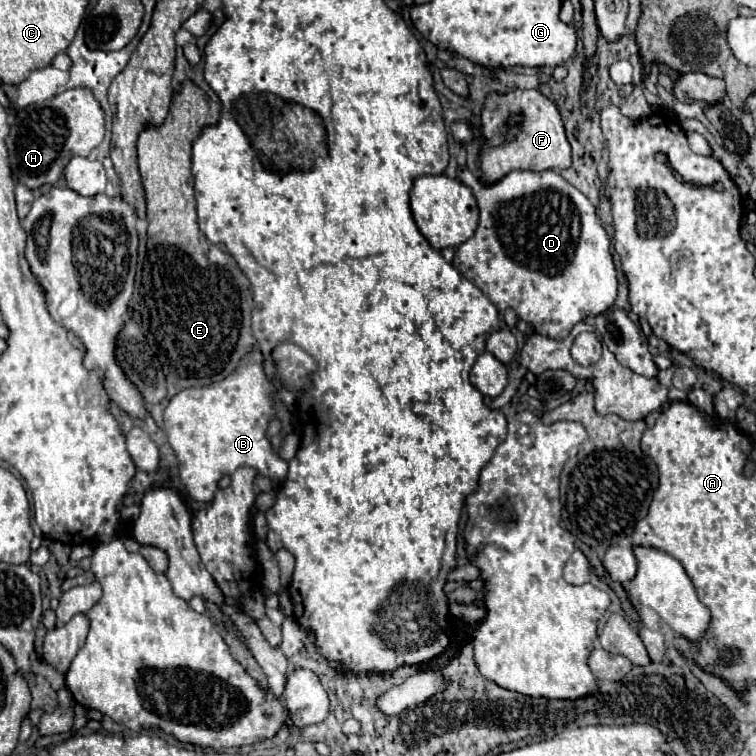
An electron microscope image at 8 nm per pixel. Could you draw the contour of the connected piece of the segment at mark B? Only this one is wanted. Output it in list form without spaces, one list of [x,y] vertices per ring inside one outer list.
[[[293,343],[279,345],[271,357],[281,380],[278,387],[265,375],[263,355],[255,349],[241,361],[237,371],[221,383],[185,389],[169,401],[165,409],[165,433],[177,457],[181,485],[193,501],[209,503],[219,489],[217,481],[223,475],[233,475],[237,467],[255,467],[261,475],[273,481],[285,479],[287,463],[271,449],[271,443],[265,437],[267,425],[275,417],[275,409],[271,405],[281,400],[285,404],[294,404],[301,390],[311,384],[307,373],[315,369],[315,361]]]

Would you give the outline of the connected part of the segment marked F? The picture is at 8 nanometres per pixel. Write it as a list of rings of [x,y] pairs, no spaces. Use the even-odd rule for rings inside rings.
[[[515,89],[507,95],[491,93],[487,97],[485,109],[481,113],[481,181],[497,183],[509,171],[545,171],[545,169],[567,169],[571,167],[571,147],[565,137],[563,119],[553,101],[543,97],[539,91],[521,91]],[[511,113],[521,113],[521,129],[513,141],[507,141],[505,135],[497,137],[497,133],[507,133],[507,117]]]

